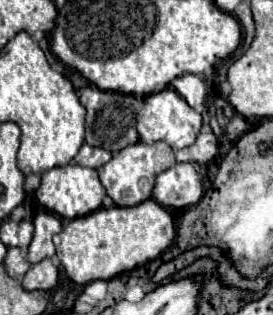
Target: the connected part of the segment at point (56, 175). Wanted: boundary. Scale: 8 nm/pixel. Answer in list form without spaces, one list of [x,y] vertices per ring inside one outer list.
[[[68,164],[68,166],[58,166],[42,174],[42,184],[36,190],[36,200],[46,206],[48,210],[58,212],[62,218],[78,218],[86,216],[102,206],[102,198],[106,196],[106,190],[98,178],[98,172],[94,168],[82,168],[78,164]]]

